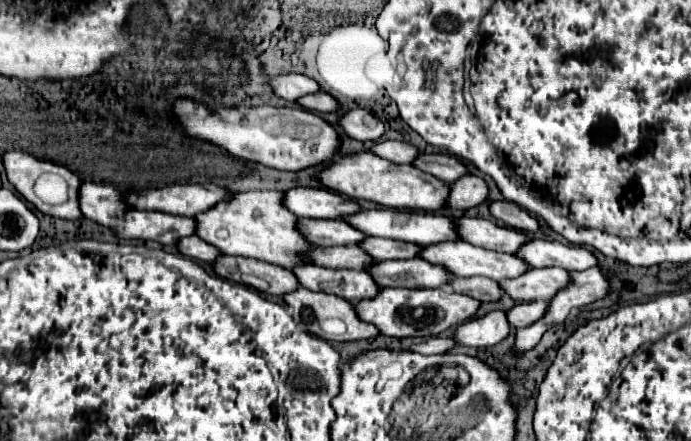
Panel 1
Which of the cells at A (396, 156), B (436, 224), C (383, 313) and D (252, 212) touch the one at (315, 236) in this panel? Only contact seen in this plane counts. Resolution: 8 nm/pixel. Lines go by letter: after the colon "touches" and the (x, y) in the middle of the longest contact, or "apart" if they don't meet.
A: apart
B: touches (354, 227)
C: apart
D: touches (302, 234)

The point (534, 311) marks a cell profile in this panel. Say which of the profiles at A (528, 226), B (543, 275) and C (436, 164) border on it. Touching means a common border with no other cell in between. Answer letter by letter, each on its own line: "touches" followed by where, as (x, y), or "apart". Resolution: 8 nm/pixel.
A: apart
B: touches (534, 300)
C: apart

